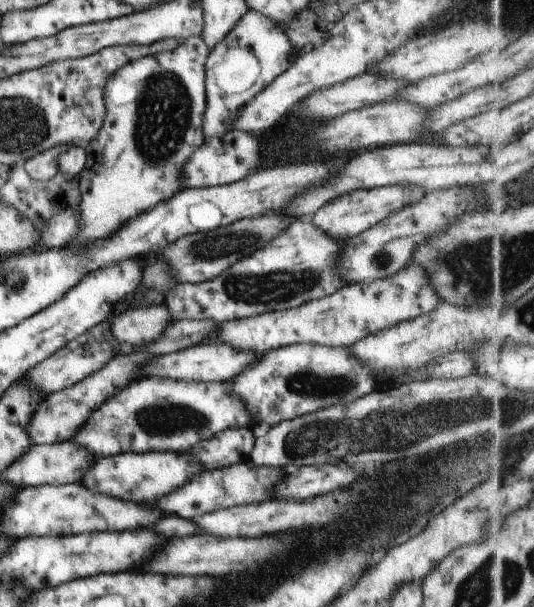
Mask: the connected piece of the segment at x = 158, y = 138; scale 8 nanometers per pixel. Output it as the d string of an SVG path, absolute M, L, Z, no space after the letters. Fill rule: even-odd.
M198 36L181 41L173 50L156 52L124 64L104 84L104 119L96 138L82 148L86 161L78 175L80 194L80 232L68 242L68 248L86 246L114 234L126 220L150 210L154 204L181 192L180 174L184 160L204 142L202 114L206 108L204 64L209 49Z

